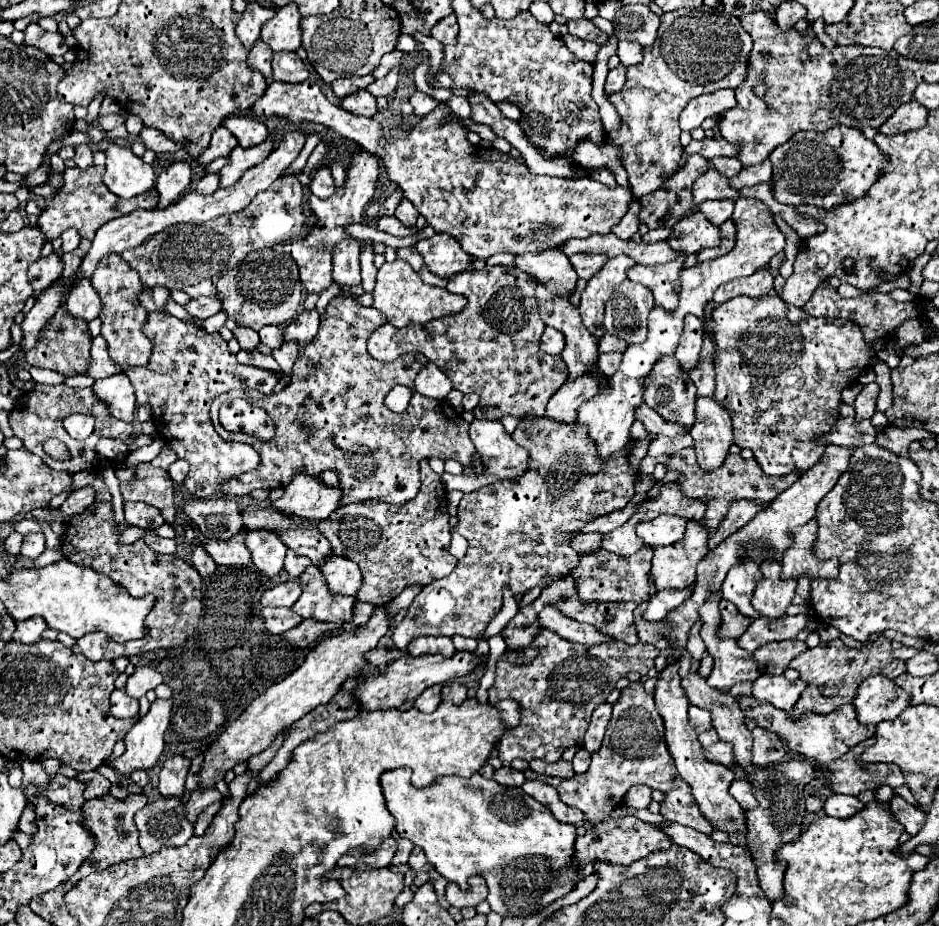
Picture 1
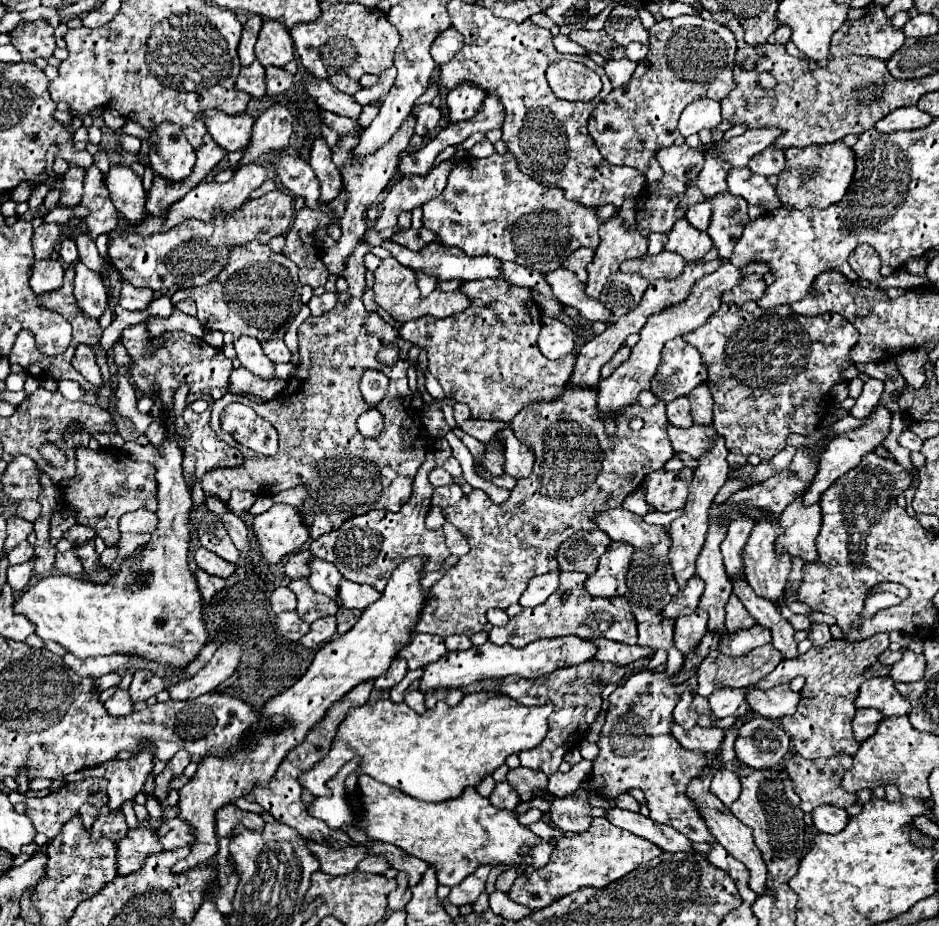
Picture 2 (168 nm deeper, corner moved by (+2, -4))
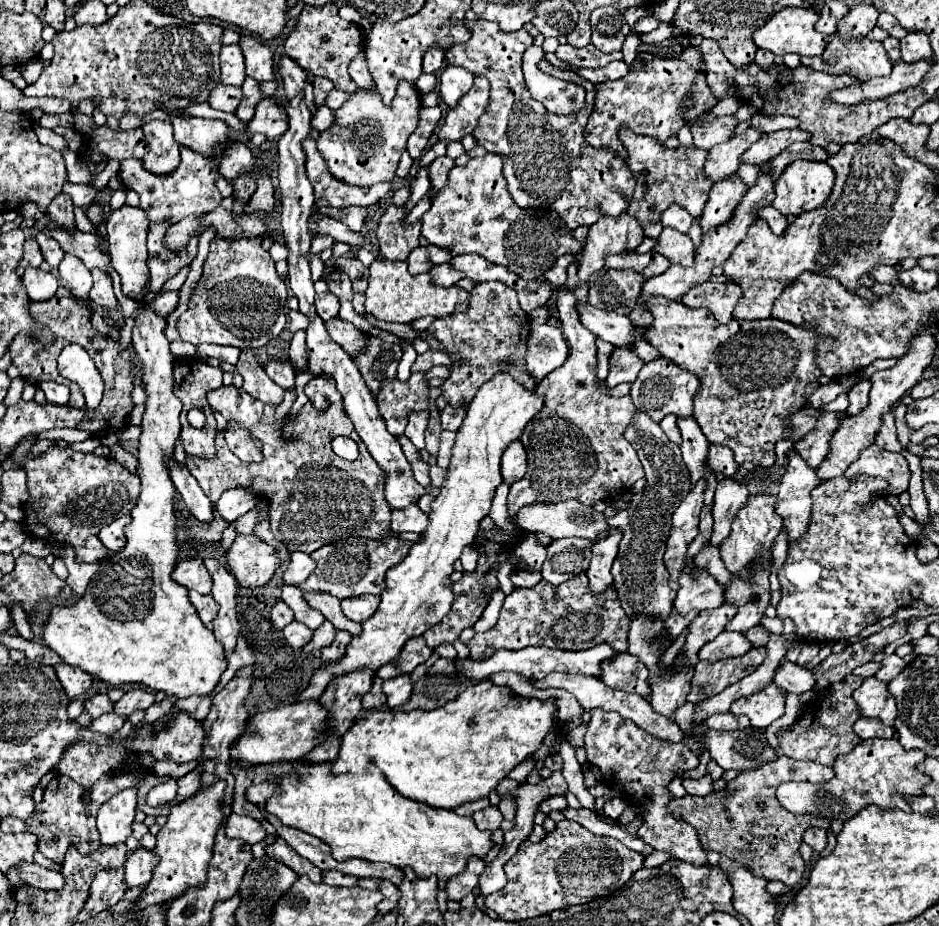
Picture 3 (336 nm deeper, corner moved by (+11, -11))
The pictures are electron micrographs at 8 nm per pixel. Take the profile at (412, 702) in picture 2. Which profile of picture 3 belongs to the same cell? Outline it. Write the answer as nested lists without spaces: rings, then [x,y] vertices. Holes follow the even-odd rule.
[[[401,675],[397,679],[387,679],[383,683],[383,691],[387,695],[387,707],[399,707],[399,705],[405,705],[411,697],[411,679],[409,675]]]

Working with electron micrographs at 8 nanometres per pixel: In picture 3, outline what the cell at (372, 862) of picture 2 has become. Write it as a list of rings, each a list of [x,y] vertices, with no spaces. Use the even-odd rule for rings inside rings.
[[[327,871],[325,873],[325,883],[327,885],[335,885],[335,887],[355,887],[359,883],[359,877],[343,875],[339,871]]]

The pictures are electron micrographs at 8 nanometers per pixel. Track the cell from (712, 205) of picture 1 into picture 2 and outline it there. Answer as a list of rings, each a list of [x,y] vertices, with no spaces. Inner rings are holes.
[[[704,200],[700,204],[694,204],[686,210],[686,220],[698,228],[698,230],[706,230],[708,224],[710,224],[710,216],[712,216],[712,210],[710,210],[710,202]]]

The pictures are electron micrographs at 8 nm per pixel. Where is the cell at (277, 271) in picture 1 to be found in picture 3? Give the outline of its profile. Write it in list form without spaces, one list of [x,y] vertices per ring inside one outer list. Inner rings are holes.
[[[213,239],[203,277],[193,289],[189,309],[179,317],[177,329],[183,341],[193,345],[217,343],[239,349],[259,349],[287,325],[287,285],[275,271],[275,263],[261,247],[261,239]]]

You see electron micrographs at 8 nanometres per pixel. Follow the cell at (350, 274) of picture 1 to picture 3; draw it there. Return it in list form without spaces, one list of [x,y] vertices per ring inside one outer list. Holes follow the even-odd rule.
[[[401,83],[401,87],[397,87],[391,107],[381,103],[377,91],[355,93],[335,111],[335,125],[321,131],[321,137],[317,139],[317,149],[323,155],[331,175],[353,187],[371,187],[385,179],[393,179],[399,157],[405,151],[407,137],[417,127],[419,107],[421,95],[411,83]]]

